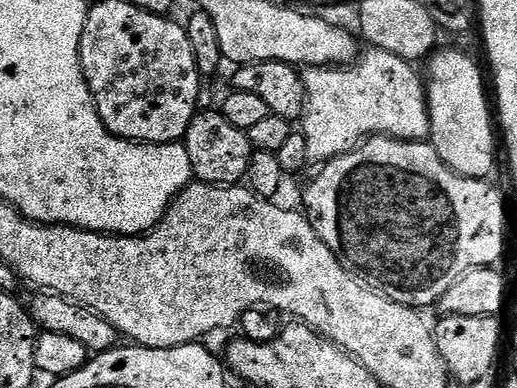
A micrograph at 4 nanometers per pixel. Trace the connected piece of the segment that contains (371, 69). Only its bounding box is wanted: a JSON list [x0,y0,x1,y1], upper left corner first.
[302,48,432,164]

